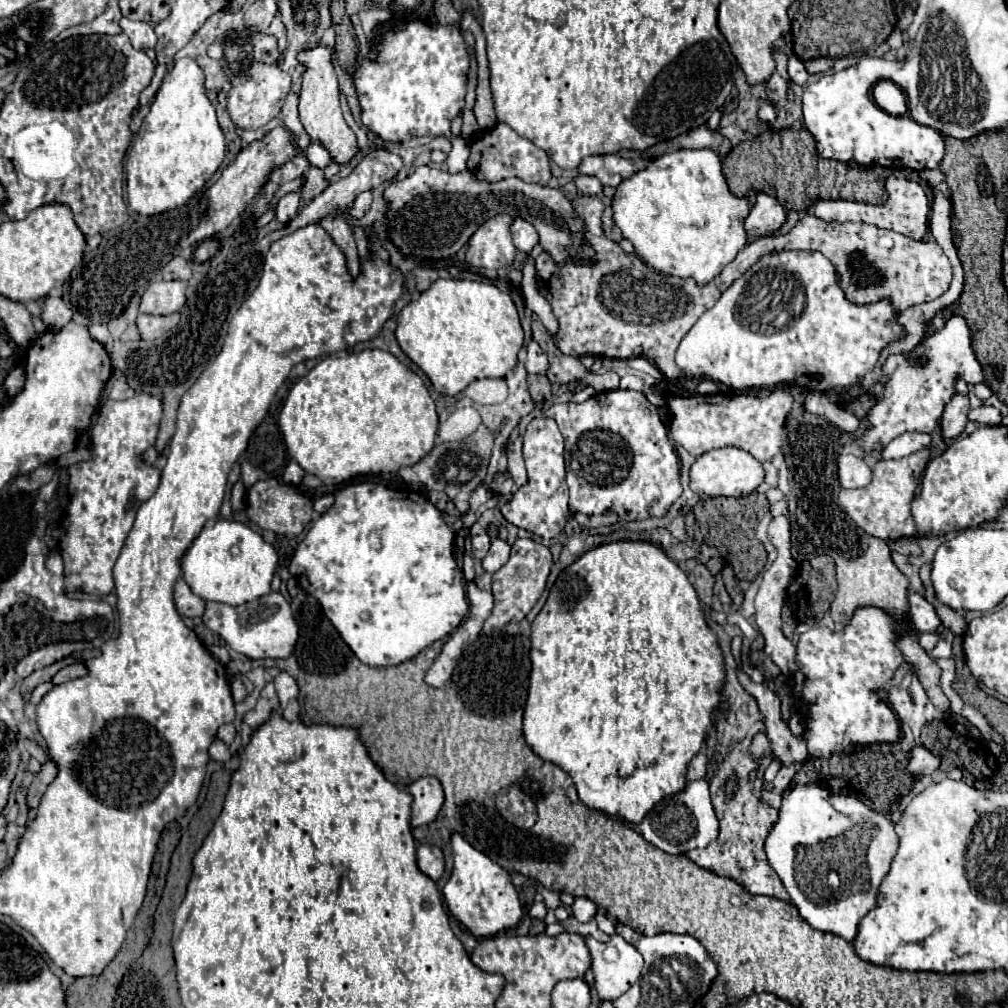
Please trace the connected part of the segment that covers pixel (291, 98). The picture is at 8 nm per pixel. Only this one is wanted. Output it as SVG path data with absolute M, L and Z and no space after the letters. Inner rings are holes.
M289 94L287 100L285 100L285 106L281 108L281 114L279 118L285 122L285 126L297 136L297 144L303 148L303 146L309 146L311 144L311 138L307 138L307 132L303 130L303 124L299 122L299 112L297 112L297 94Z

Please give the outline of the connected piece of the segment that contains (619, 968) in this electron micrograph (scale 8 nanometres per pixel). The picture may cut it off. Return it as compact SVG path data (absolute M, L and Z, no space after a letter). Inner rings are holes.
M613 934L609 942L601 942L601 954L591 954L591 970L595 974L595 990L599 1002L613 1002L625 994L639 978L643 968L643 956L625 942L619 934Z

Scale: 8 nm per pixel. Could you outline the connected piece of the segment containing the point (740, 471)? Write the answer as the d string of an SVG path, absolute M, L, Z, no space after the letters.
M725 446L725 448L701 454L693 462L689 476L691 476L689 486L691 486L693 492L705 494L709 498L715 498L715 496L735 496L735 498L739 498L739 496L751 494L759 488L759 484L763 482L765 470L763 470L761 462L755 460L745 450L739 450L735 446Z

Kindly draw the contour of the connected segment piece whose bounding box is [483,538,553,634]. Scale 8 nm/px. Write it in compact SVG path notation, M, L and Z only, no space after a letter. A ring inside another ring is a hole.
M519 538L511 546L511 558L505 566L501 566L493 574L493 596L495 596L495 608L491 616L485 620L483 632L491 632L497 626L507 626L509 622L521 622L529 610L535 606L539 596L545 590L545 582L551 570L551 552L547 546L531 540L531 538Z

